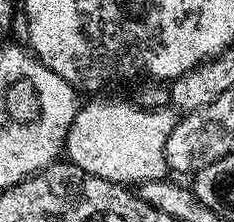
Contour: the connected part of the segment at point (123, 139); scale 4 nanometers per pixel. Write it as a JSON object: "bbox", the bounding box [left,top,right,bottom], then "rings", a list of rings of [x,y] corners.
{"bbox":[65,100,177,184],"rings":[[[91,100],[88,104],[80,105],[77,116],[73,116],[73,124],[69,124],[69,132],[67,133],[67,144],[65,147],[66,161],[71,162],[77,168],[81,168],[85,172],[89,172],[93,176],[101,176],[101,180],[109,180],[110,182],[122,182],[124,184],[138,184],[140,182],[148,182],[149,180],[157,180],[164,177],[168,173],[167,161],[165,160],[165,140],[169,140],[169,132],[173,132],[177,121],[177,114],[171,108],[144,108],[138,104],[130,106],[127,102],[95,102],[99,100]]]}

